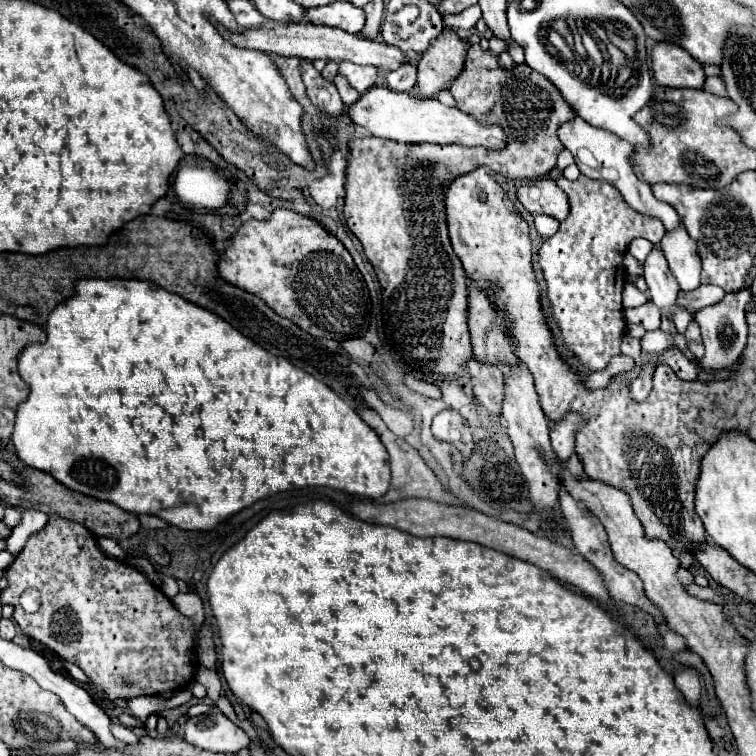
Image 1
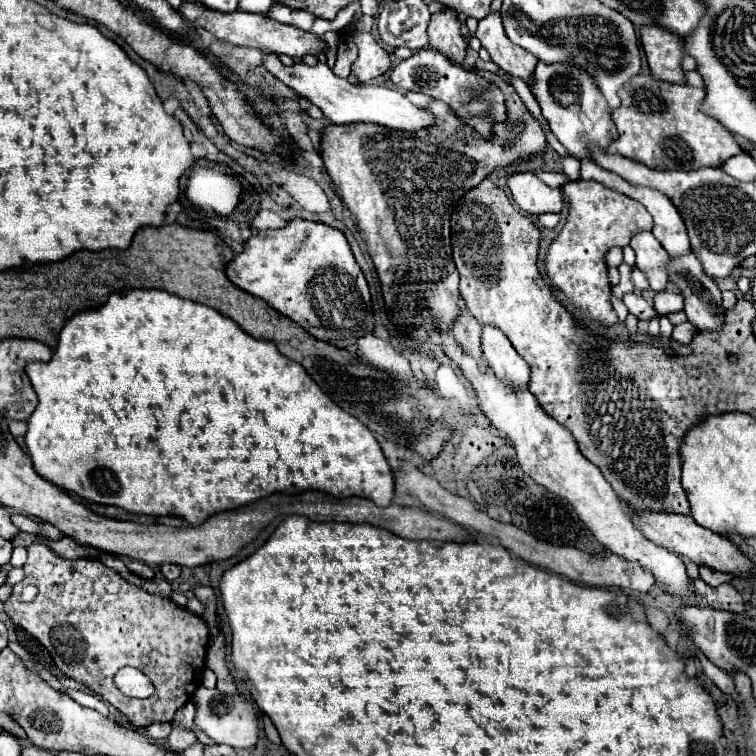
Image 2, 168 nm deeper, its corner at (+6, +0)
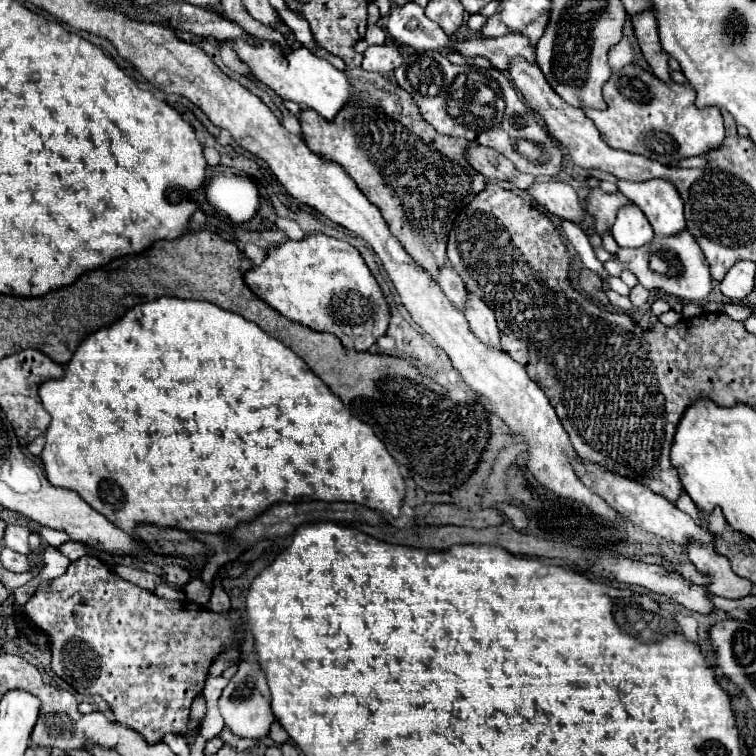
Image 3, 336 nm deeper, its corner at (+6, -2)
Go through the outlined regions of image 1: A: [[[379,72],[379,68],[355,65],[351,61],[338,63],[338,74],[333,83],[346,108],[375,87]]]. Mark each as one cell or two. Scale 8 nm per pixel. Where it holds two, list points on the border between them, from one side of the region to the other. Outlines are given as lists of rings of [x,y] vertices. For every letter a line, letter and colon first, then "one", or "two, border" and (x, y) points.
A: two, border (338, 72), (349, 84), (360, 94)

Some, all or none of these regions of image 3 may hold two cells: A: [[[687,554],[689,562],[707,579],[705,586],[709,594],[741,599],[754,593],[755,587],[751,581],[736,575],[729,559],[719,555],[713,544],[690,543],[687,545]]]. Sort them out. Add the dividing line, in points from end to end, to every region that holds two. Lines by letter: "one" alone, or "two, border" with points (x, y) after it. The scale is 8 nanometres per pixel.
A: one

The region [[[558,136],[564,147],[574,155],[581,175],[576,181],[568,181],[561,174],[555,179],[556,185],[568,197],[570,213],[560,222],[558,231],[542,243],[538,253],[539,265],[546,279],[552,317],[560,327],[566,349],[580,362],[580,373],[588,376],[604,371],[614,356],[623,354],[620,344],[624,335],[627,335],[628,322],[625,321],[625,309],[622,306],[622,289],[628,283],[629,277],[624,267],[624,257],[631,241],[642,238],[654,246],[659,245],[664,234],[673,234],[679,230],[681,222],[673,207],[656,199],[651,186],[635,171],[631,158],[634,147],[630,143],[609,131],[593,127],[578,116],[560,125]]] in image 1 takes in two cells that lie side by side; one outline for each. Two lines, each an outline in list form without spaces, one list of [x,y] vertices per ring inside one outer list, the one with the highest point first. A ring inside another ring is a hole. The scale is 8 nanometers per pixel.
[[[578,116],[560,125],[558,136],[564,147],[574,155],[575,164],[578,165],[580,174],[614,185],[633,211],[660,220],[667,234],[673,234],[676,230],[679,230],[681,222],[678,213],[671,205],[656,199],[651,186],[645,183],[640,178],[640,174],[635,171],[635,164],[632,163],[631,158],[634,147],[630,146],[630,143],[617,138],[616,135],[609,133],[609,131],[593,127]]]
[[[560,174],[556,177],[555,183],[566,193],[570,213],[560,222],[558,231],[542,243],[538,253],[539,265],[546,279],[552,317],[560,327],[566,349],[580,362],[579,367],[582,367],[580,373],[588,376],[591,373],[604,371],[614,356],[623,354],[620,351],[620,344],[624,335],[627,335],[628,322],[625,321],[625,309],[622,306],[622,289],[628,283],[629,277],[624,267],[628,246],[634,238],[647,239],[652,245],[659,245],[667,231],[660,220],[633,211],[624,201],[620,191],[606,181],[592,179],[584,174],[579,175],[576,181],[568,181]]]

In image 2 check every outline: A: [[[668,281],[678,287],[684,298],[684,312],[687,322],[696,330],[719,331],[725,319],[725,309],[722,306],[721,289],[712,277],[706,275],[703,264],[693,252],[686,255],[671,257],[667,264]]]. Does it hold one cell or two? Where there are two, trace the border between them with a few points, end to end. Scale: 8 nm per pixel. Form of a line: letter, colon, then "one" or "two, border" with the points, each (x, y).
A: one

